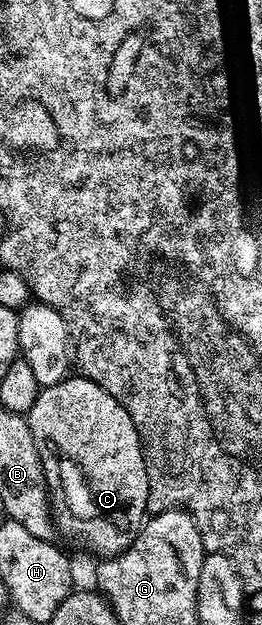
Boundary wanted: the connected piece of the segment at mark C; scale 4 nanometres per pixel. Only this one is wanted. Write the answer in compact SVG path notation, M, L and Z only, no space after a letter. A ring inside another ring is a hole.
M68 377L52 387L44 387L39 392L37 401L25 413L29 433L33 433L33 445L37 445L37 453L41 457L43 472L47 478L47 489L49 498L53 504L54 514L57 516L57 527L60 532L63 531L71 539L76 539L83 547L88 547L93 554L98 557L110 557L113 555L122 555L128 547L133 545L133 541L138 537L139 532L143 530L143 524L148 518L147 502L149 501L149 477L145 469L145 457L143 456L143 443L139 439L137 429L129 417L129 413L104 387L97 385L92 379L82 377Z

